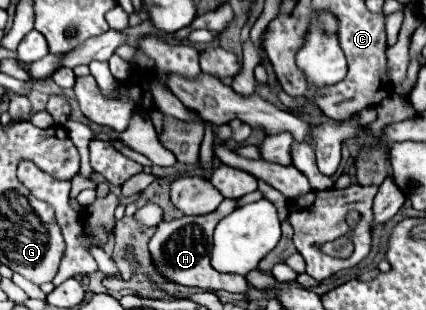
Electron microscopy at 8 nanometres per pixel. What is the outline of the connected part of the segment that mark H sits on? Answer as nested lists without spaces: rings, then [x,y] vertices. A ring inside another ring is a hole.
[[[223,200],[217,210],[205,216],[183,216],[179,220],[171,222],[161,222],[155,230],[155,234],[149,240],[149,252],[151,260],[157,268],[157,272],[167,280],[175,282],[181,286],[191,286],[191,288],[201,288],[201,290],[227,290],[227,292],[239,292],[245,294],[249,284],[243,276],[233,276],[233,274],[217,274],[213,272],[209,264],[209,244],[213,240],[213,230],[219,224],[221,218],[231,214],[235,210],[237,200]]]

